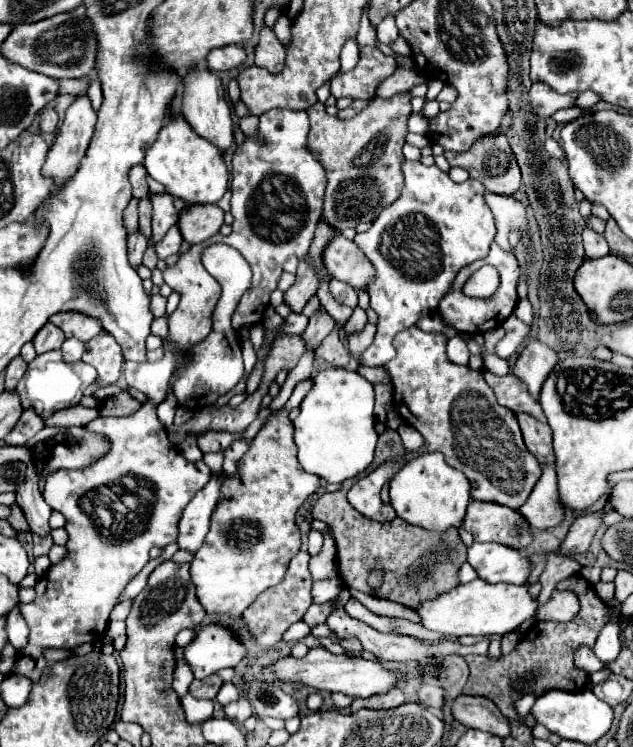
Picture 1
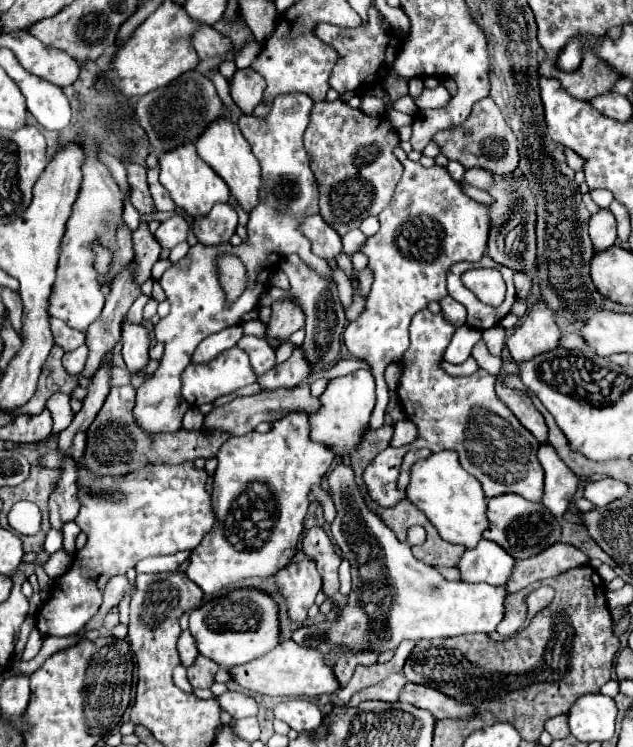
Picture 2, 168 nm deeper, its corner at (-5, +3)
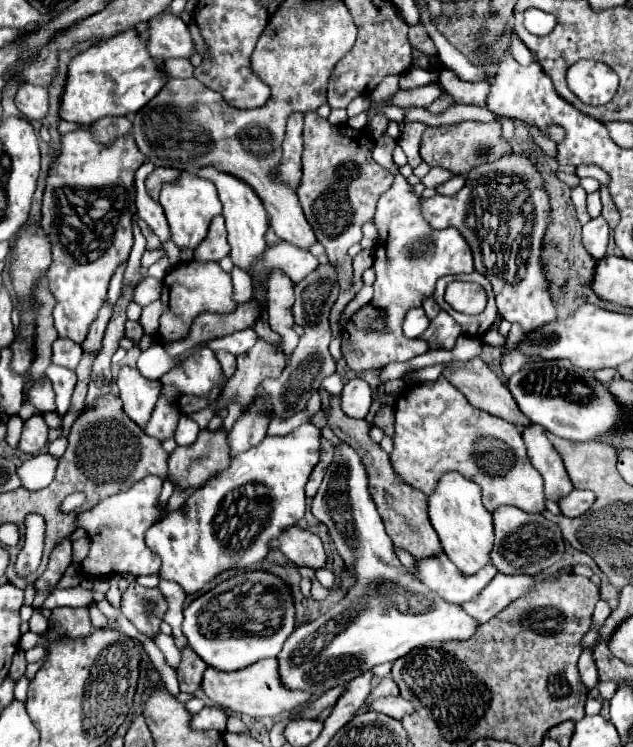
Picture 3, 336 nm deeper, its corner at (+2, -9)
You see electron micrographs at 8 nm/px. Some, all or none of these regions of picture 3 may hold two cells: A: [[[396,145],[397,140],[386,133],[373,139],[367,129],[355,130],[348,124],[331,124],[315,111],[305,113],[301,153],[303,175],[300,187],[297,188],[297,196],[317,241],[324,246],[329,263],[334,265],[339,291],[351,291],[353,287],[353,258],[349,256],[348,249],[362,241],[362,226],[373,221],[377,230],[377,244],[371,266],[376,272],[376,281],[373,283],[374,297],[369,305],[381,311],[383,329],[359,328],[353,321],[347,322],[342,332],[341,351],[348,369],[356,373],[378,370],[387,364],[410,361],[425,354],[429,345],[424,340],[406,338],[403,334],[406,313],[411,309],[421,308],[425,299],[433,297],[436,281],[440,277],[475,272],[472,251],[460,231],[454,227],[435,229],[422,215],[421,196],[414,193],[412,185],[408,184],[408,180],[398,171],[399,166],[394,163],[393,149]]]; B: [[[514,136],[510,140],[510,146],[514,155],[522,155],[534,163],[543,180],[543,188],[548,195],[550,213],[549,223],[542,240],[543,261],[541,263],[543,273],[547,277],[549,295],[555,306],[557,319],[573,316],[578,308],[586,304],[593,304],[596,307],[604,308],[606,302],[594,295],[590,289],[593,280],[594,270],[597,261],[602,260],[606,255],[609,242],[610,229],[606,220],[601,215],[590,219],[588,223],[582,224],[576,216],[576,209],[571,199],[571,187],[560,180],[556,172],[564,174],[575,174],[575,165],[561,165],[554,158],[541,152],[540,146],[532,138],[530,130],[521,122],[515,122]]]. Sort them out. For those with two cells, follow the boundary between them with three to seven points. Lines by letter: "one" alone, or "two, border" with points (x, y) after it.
A: two, border (375, 139), (372, 156), (392, 173), (393, 181), (377, 200), (373, 220)
B: two, border (582, 224), (580, 228), (581, 243), (596, 261)

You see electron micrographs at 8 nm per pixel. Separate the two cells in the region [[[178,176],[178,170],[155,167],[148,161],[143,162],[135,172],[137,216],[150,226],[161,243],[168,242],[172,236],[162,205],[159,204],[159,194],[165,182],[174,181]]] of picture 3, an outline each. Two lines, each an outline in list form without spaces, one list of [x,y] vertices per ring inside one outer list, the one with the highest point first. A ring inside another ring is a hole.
[[[148,161],[142,163],[138,169],[136,169],[134,184],[136,190],[136,207],[137,216],[142,218],[155,236],[158,236],[161,243],[168,242],[172,239],[170,228],[164,214],[162,205],[159,201],[151,200],[145,188],[146,177],[154,171],[154,164]]]
[[[154,167],[154,171],[146,177],[145,188],[151,200],[159,201],[159,194],[165,182],[174,181],[179,171],[170,167]]]

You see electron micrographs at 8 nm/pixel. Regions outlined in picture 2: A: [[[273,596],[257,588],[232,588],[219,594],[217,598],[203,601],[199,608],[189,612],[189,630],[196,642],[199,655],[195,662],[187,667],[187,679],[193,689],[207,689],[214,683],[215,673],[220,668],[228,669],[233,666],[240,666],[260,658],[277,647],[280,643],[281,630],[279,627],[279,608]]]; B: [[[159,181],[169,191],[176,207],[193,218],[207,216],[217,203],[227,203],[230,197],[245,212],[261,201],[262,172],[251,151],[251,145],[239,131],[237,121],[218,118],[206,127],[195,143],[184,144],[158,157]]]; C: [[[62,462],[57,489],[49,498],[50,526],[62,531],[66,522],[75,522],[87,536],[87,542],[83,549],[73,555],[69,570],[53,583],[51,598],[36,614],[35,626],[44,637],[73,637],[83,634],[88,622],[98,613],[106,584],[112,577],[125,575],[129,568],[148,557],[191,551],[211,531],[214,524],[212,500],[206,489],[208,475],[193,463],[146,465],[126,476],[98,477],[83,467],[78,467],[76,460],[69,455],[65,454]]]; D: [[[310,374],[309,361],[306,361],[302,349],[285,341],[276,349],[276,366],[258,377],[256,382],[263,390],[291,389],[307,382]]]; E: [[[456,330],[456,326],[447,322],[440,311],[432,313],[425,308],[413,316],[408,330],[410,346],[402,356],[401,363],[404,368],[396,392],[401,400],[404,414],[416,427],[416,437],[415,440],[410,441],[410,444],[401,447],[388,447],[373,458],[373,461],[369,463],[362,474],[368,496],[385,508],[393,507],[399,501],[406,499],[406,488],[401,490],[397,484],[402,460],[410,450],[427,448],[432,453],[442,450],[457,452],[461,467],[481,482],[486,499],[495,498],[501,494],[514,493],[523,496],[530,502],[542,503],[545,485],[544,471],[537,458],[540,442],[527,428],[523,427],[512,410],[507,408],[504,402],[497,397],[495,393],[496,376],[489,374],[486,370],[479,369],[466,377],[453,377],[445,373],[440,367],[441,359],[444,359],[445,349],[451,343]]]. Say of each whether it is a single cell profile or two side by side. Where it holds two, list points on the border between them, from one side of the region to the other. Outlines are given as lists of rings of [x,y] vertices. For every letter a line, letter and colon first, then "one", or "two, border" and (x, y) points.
A: two, border (199, 653), (212, 659), (220, 667)
B: two, border (194, 143), (196, 153), (224, 181), (230, 196)
C: two, border (78, 467), (77, 498), (79, 508), (74, 521)
D: two, border (298, 347), (285, 361), (276, 364)
E: one

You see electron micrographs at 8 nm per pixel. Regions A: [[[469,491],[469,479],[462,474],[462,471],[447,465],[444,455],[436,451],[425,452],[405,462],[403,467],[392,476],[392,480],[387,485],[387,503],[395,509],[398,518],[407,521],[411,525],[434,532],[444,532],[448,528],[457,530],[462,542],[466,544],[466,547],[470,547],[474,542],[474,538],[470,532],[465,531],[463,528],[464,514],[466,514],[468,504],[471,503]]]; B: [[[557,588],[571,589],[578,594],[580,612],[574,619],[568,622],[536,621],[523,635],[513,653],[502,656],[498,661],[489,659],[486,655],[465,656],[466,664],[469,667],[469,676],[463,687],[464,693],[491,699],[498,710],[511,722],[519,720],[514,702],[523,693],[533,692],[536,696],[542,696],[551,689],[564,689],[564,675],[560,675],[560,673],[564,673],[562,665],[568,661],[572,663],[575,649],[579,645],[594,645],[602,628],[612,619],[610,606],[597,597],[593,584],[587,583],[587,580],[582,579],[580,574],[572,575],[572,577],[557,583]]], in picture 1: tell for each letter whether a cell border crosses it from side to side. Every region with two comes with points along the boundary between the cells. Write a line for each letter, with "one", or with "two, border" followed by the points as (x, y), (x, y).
A: one
B: one

